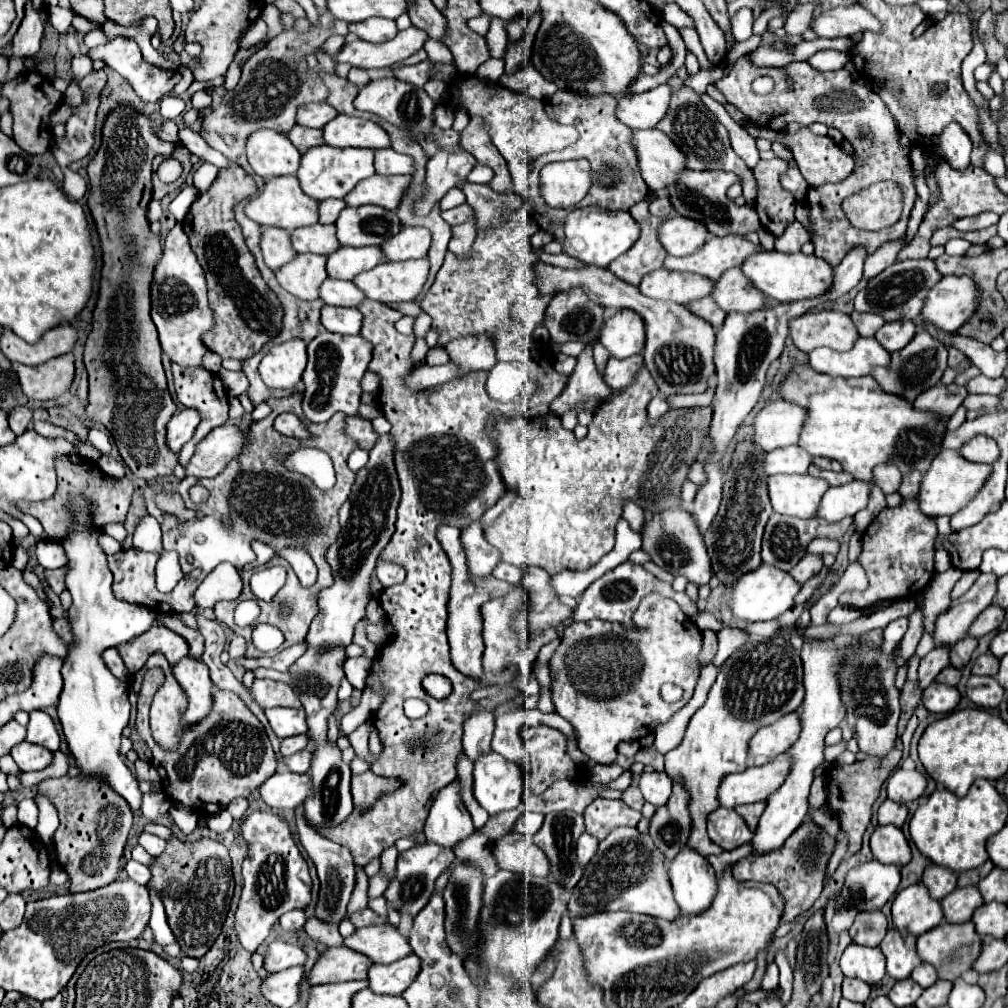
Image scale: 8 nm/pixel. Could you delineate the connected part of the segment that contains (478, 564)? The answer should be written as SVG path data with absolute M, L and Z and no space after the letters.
M473 522L465 530L461 530L461 540L465 542L465 552L469 558L469 570L473 570L473 578L481 578L481 574L491 574L493 568L501 562L499 550L483 538L479 522Z

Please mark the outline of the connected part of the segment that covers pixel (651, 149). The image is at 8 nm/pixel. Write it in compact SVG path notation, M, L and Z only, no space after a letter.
M635 130L633 144L637 146L641 174L653 192L667 188L687 170L687 156L661 130Z

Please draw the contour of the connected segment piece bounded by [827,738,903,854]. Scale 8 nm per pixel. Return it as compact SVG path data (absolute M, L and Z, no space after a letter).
M895 740L895 746L887 752L885 758L867 758L863 762L855 762L849 766L833 766L829 770L829 798L827 804L831 808L831 812L837 814L839 824L843 826L843 830L849 834L849 852L855 854L861 850L861 836L871 820L871 808L873 802L877 800L883 782L887 780L887 776L897 768L899 760L901 760L901 740Z

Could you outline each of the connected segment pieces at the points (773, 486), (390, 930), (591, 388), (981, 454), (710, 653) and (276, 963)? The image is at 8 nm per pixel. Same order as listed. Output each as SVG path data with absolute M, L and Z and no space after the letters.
M811 474L769 476L767 486L773 510L797 518L815 518L821 498L829 490L829 484L823 478Z
M389 922L357 928L349 938L345 938L345 946L369 956L375 964L389 964L413 952L407 938L403 938Z
M591 346L577 358L577 368L575 372L569 376L569 382L567 382L567 388L563 390L563 394L559 398L555 398L549 406L549 410L555 414L555 416L563 416L565 412L569 410L579 409L577 419L578 424L588 427L592 420L592 414L582 408L583 402L589 398L589 396L599 396L599 398L607 398L611 394L611 388L603 382L601 374L597 372L595 368L595 362L593 362L593 352L591 352Z
M977 436L975 440L969 440L959 452L961 452L961 456L965 456L971 462L993 464L999 460L999 446L989 436Z
M703 630L703 648L697 658L699 666L701 668L707 666L715 658L715 654L717 654L717 634L713 630Z
M277 940L277 942L271 942L267 946L265 970L267 972L279 972L279 970L291 968L291 966L303 966L305 960L307 960L307 954L303 952L303 948Z

